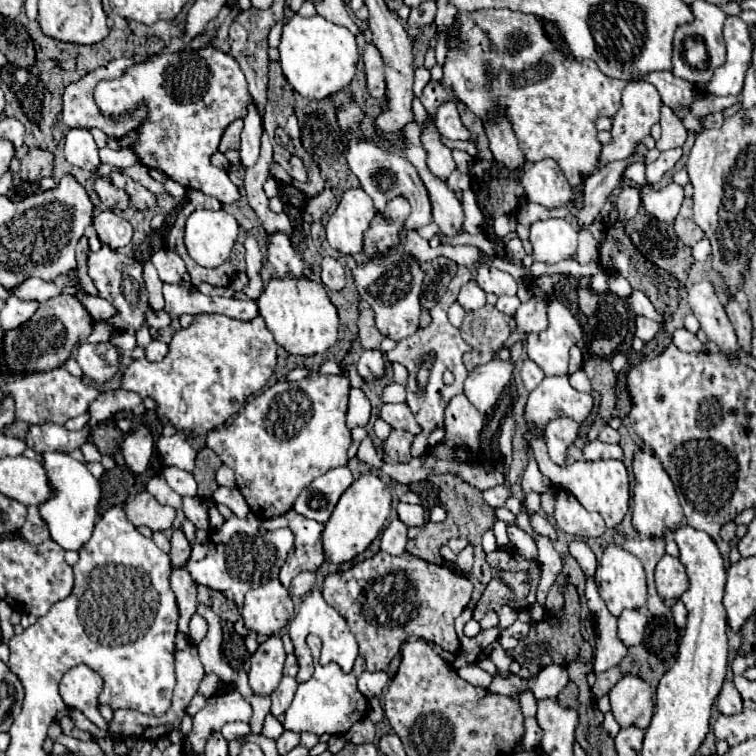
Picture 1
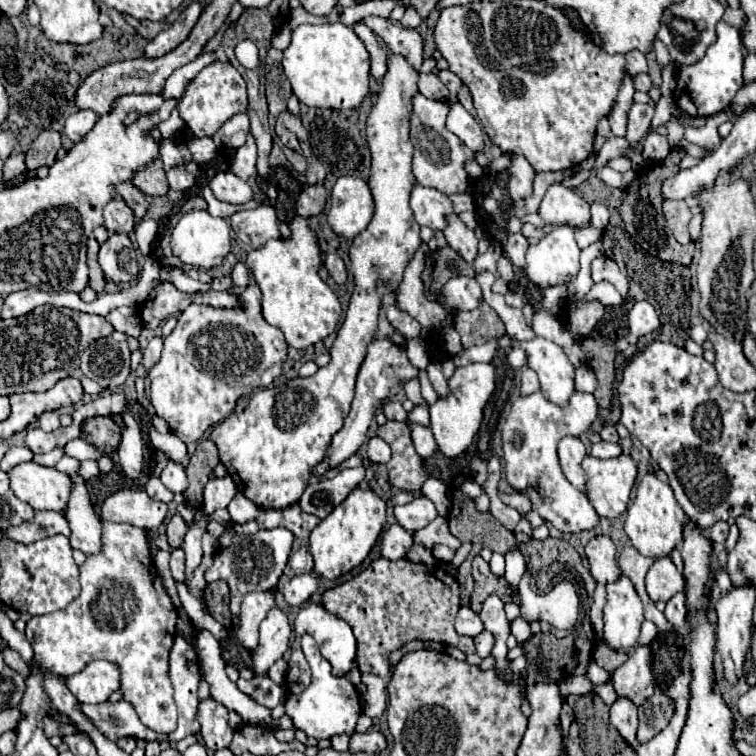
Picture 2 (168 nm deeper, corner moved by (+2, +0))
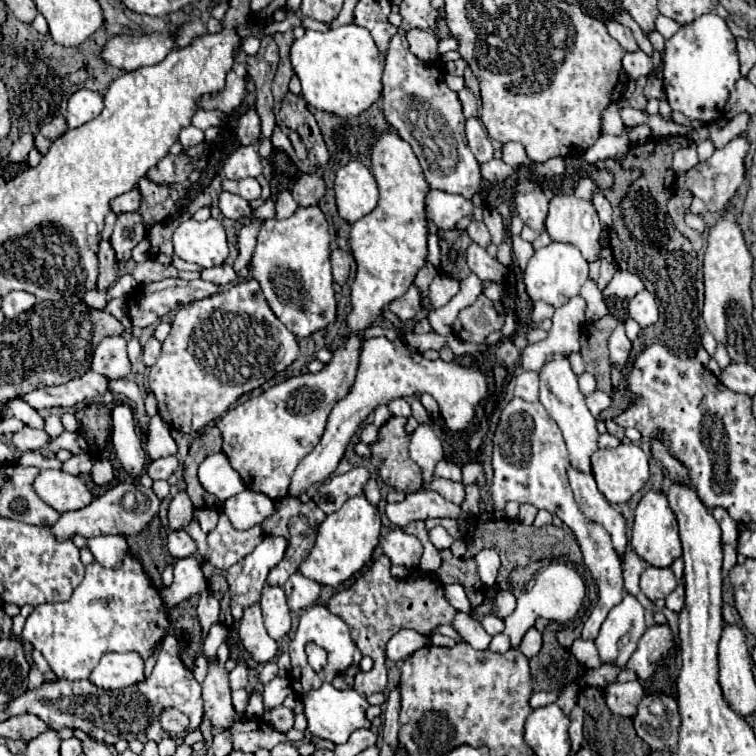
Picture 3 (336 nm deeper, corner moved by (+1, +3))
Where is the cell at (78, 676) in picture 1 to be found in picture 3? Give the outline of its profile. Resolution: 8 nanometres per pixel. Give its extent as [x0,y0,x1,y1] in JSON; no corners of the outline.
[88,652,144,690]

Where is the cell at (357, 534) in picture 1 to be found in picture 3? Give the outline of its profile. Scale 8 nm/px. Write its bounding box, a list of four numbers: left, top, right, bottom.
[300,496,380,588]

